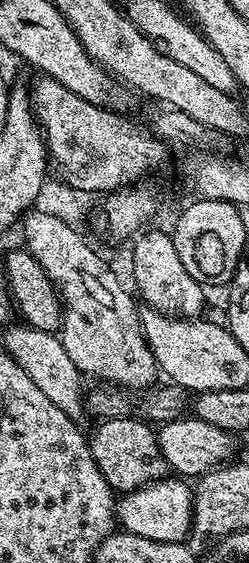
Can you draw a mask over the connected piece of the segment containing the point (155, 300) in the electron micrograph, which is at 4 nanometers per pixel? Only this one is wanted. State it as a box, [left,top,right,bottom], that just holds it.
[132,230,205,318]

